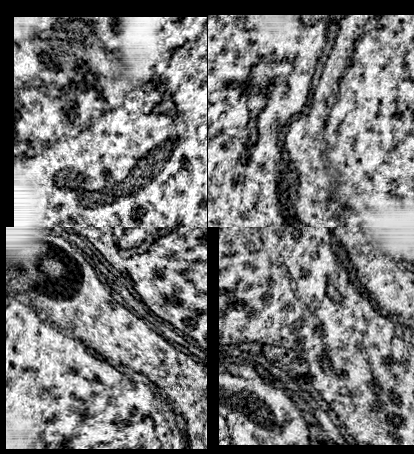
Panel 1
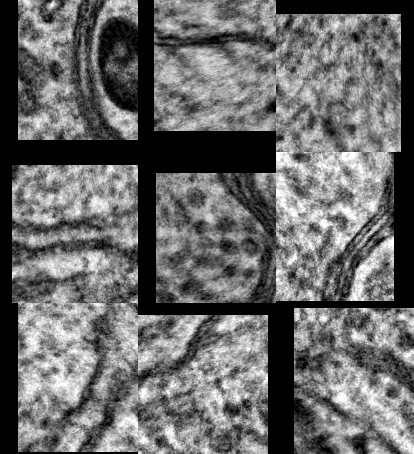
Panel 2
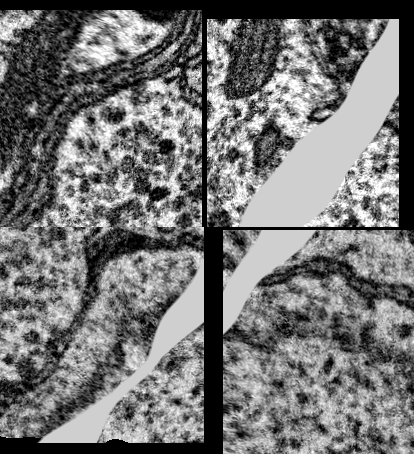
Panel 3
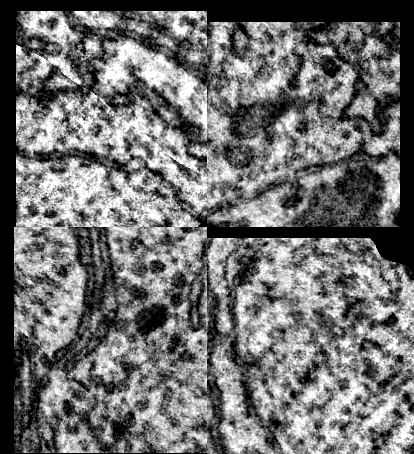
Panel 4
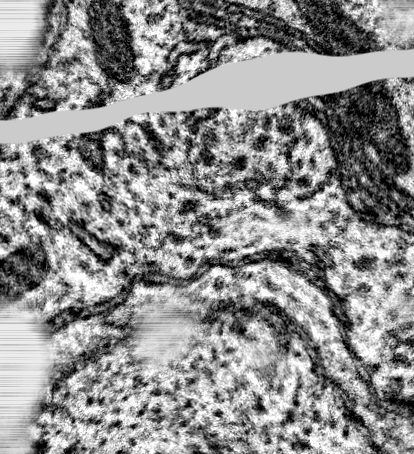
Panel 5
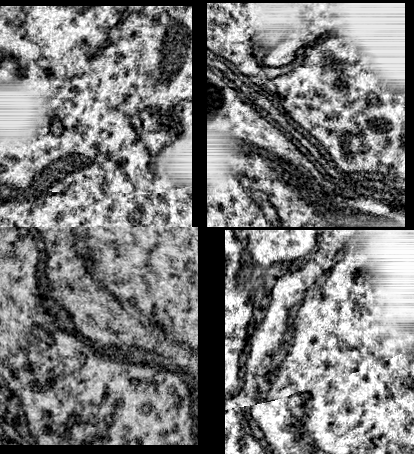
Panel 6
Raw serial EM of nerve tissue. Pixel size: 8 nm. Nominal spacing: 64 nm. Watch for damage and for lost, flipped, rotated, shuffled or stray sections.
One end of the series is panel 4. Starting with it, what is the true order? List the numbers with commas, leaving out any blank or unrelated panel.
4, 2, 1, 6, 5, 3

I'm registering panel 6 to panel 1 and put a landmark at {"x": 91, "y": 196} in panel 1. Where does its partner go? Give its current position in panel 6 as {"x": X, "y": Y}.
{"x": 13, "y": 204}

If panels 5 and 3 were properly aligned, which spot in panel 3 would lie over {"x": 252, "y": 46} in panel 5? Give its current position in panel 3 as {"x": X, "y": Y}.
{"x": 146, "y": 90}

